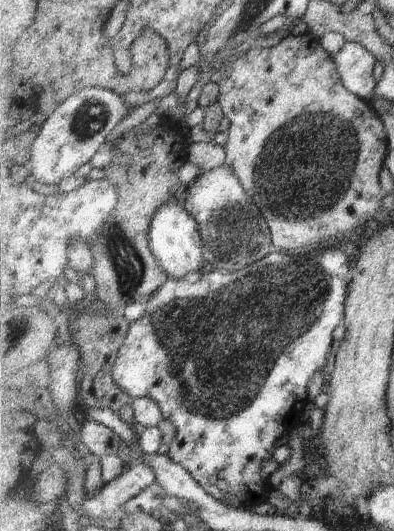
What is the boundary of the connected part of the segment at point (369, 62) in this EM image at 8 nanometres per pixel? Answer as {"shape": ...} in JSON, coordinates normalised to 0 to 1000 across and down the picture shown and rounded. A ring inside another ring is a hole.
{"shape":[[[881,77],[848,115],[881,169],[916,186],[944,190],[959,156],[947,143],[957,121],[952,105],[914,81]]]}

